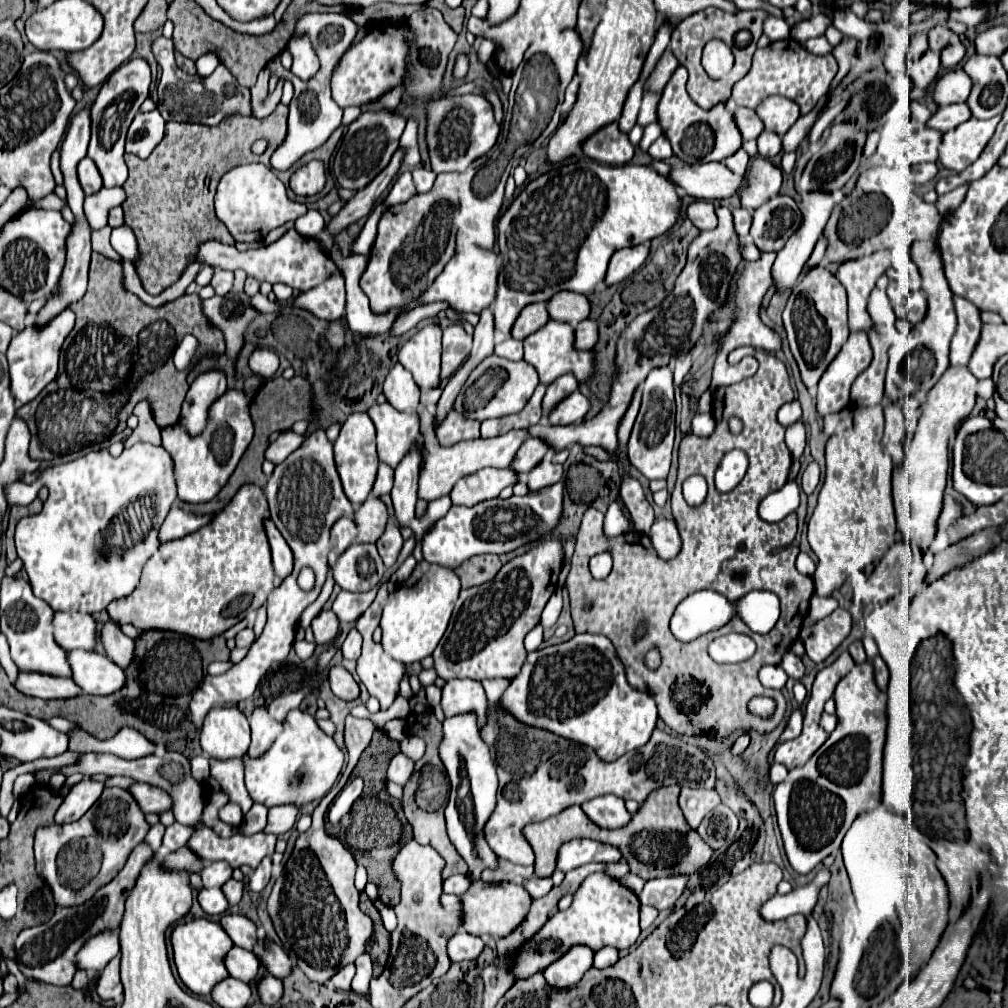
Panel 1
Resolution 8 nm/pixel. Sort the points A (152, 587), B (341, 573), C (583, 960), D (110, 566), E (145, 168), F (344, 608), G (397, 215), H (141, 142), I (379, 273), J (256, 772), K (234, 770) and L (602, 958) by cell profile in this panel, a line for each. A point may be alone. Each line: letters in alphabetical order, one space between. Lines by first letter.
A
B
C
D
E
F
G I
H
J
K
L

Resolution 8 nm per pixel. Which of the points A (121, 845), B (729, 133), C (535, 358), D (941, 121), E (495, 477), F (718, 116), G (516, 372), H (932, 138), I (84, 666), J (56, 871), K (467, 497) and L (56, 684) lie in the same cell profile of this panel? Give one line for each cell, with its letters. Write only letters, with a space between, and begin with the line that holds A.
A J
B F
C
D
E K
G
H
I
L

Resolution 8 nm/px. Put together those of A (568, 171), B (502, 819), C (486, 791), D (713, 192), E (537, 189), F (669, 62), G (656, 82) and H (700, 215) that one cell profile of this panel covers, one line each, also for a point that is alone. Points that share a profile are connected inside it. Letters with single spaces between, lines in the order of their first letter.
A E
B
C
D
F G
H

